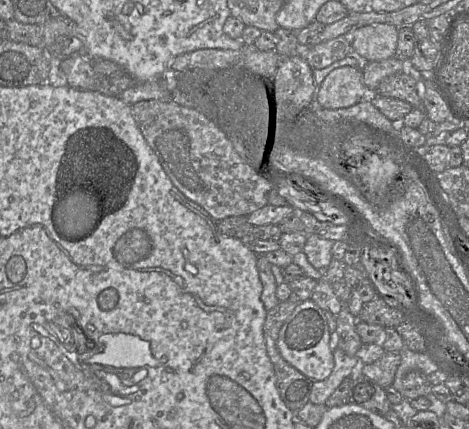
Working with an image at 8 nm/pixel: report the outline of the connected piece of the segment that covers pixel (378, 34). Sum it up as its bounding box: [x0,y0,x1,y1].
[347,23,399,61]

